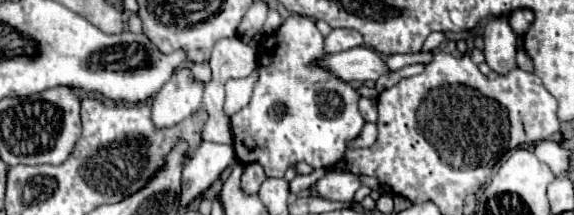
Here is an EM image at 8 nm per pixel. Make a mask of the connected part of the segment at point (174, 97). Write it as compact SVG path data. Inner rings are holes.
M179 67L173 77L153 97L153 123L171 127L201 107L203 83L193 77L191 69Z

